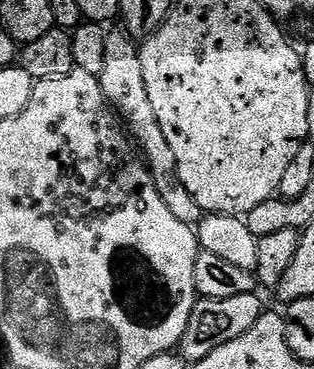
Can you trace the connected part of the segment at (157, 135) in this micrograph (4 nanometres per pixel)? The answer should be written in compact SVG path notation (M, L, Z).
M122 29L111 30L106 40L108 46L104 69L98 74L98 83L104 89L104 97L128 128L133 142L140 148L144 162L150 168L152 181L160 193L160 198L164 200L164 205L168 205L172 217L176 217L176 221L197 225L204 212L200 205L196 205L196 197L192 197L192 193L184 189L184 181L180 181L180 173L176 169L172 145L168 145L168 137L164 137L164 129L160 129L160 121L156 121L156 112L152 110L152 101L148 97L148 89L144 86L144 65L140 65L142 53L139 44Z

